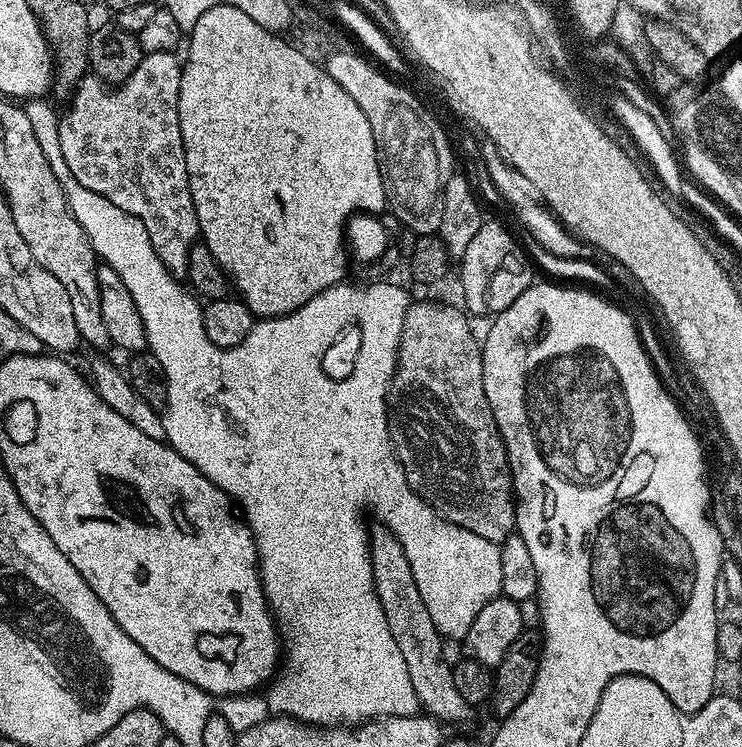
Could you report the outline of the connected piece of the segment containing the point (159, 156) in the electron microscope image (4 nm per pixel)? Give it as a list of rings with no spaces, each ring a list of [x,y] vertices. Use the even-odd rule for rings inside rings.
[[[175,51],[144,52],[134,72],[115,86],[93,74],[86,74],[72,89],[67,101],[68,109],[59,113],[58,146],[62,150],[62,158],[66,158],[66,166],[70,166],[70,174],[74,174],[74,178],[78,178],[86,190],[102,194],[102,198],[114,202],[118,210],[126,210],[126,214],[138,218],[138,222],[146,226],[154,254],[158,254],[158,258],[173,276],[180,278],[187,273],[188,255],[198,243],[200,227],[190,194],[186,154],[178,118],[182,64],[178,56],[176,60],[176,55]]]

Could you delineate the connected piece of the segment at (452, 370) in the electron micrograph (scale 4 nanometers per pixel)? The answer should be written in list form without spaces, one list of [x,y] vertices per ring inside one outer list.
[[[420,300],[417,304],[416,301],[409,303],[406,310],[406,322],[403,323],[400,334],[396,372],[388,387],[388,430],[392,438],[392,446],[396,450],[396,457],[400,460],[400,465],[404,467],[408,484],[417,495],[454,526],[461,527],[462,530],[470,530],[470,534],[478,534],[478,538],[486,538],[490,542],[502,545],[508,536],[516,532],[516,498],[512,491],[512,467],[508,464],[508,451],[502,434],[498,430],[498,422],[494,422],[494,410],[490,410],[490,402],[486,398],[481,341],[472,333],[472,328],[468,325],[469,317],[459,307],[457,308],[452,304],[439,304],[436,300]]]

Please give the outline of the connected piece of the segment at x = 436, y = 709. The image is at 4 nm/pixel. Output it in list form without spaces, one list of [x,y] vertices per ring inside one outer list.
[[[376,522],[373,525],[368,534],[372,581],[378,602],[388,616],[390,634],[394,634],[394,642],[398,642],[398,650],[402,650],[405,670],[410,674],[410,682],[414,682],[414,694],[418,694],[420,707],[427,715],[448,726],[460,724],[474,708],[458,694],[453,665],[444,657],[445,641],[434,626],[434,618],[430,618],[430,610],[426,610],[426,602],[422,602],[422,594],[418,594],[414,570],[410,570],[410,562],[406,562],[404,541],[383,524]]]

